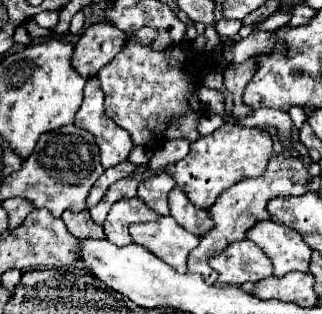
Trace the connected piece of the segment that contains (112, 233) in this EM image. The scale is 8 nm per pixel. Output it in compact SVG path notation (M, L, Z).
M140 197L132 199L120 199L118 203L112 205L106 221L104 221L104 233L106 239L110 239L114 245L122 247L132 243L132 237L128 233L130 223L146 223L146 221L156 221L160 215L146 207L146 203L140 203Z

